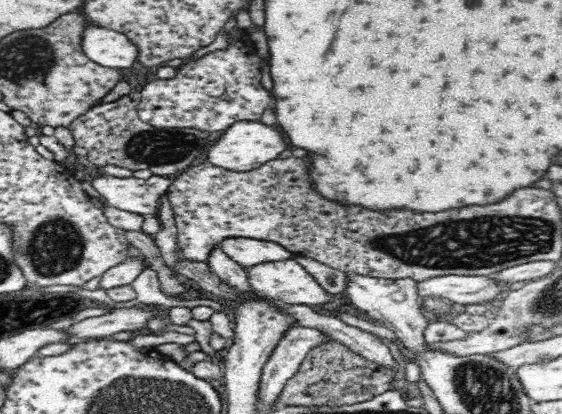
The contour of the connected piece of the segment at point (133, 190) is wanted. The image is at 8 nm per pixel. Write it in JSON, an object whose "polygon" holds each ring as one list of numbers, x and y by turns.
{"polygon":[[104,173,93,179,92,186,111,207,139,216,157,216,160,197,167,193,176,176,158,176,148,179,135,176,119,178]]}

